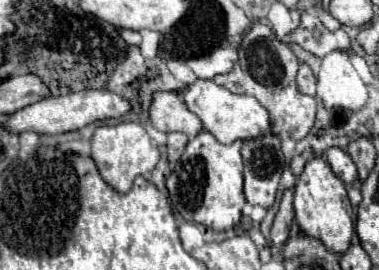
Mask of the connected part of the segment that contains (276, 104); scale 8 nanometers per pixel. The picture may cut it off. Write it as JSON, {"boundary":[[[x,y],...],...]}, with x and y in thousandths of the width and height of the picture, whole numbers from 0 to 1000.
{"boundary":[[[673,81],[631,163],[631,222],[615,244],[615,259],[604,274],[567,281],[562,304],[620,348],[657,348],[678,363],[715,430],[720,496],[794,519],[826,474],[836,378],[831,363],[784,341],[784,319],[778,319],[784,259],[789,259],[789,230],[773,185],[757,163],[736,156],[710,96]]]}

